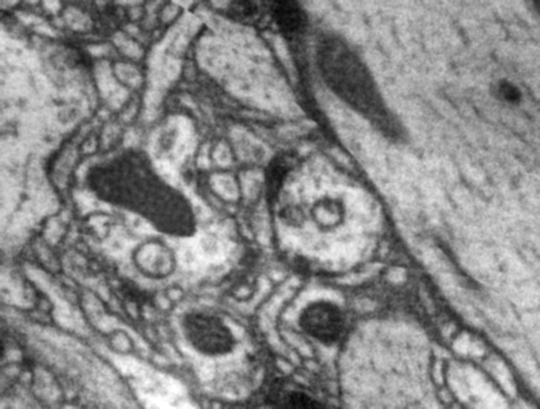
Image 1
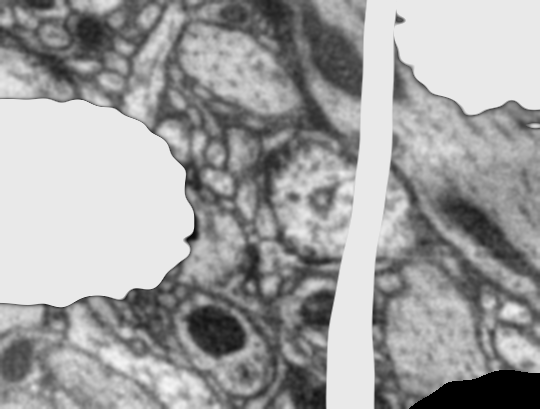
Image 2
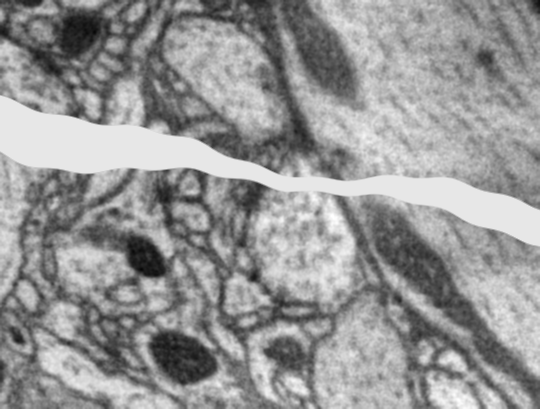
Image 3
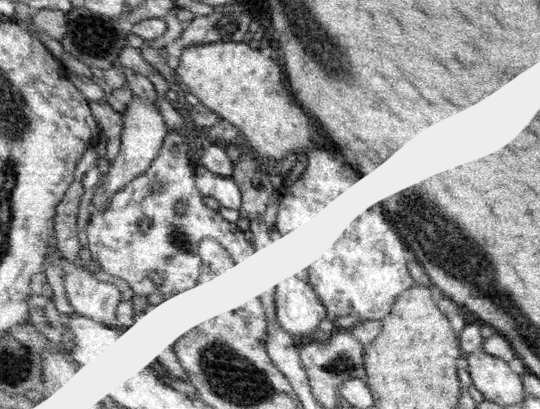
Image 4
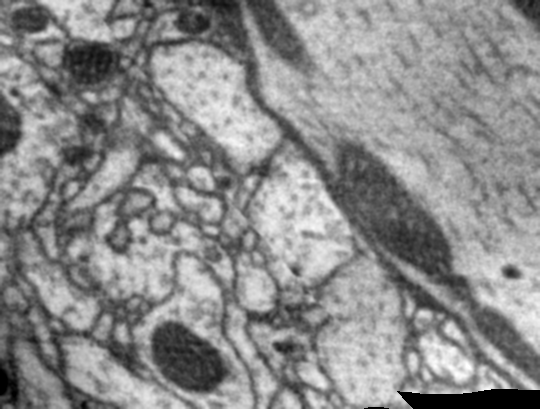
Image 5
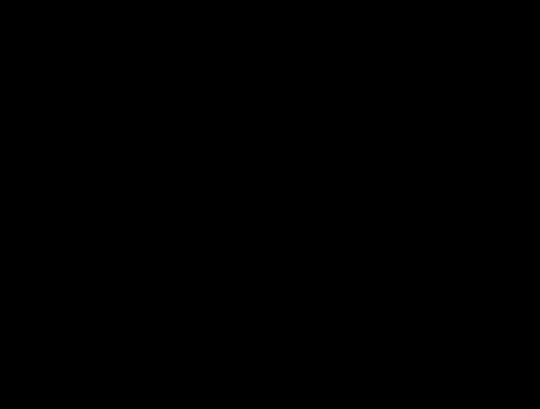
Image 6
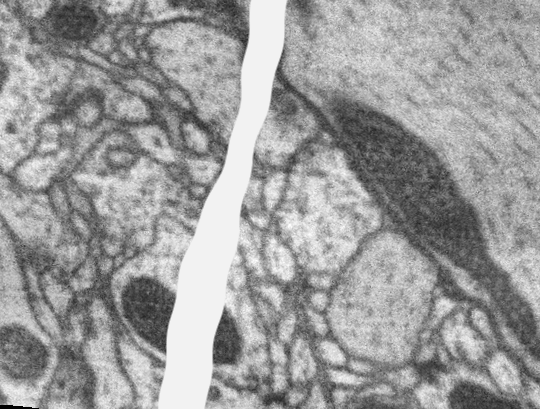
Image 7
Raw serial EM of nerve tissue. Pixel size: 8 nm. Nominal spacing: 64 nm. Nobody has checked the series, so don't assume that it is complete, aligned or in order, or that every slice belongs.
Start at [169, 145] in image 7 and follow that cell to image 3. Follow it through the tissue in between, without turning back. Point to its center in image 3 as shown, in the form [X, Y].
[196, 217]

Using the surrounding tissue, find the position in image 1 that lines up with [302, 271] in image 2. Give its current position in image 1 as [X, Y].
[300, 283]

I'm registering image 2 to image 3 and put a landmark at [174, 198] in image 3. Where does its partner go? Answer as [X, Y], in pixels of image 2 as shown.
[201, 164]

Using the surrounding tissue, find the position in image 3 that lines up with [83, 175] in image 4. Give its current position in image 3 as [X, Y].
[47, 201]

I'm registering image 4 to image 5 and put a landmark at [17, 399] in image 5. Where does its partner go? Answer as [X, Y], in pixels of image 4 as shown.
[39, 386]

